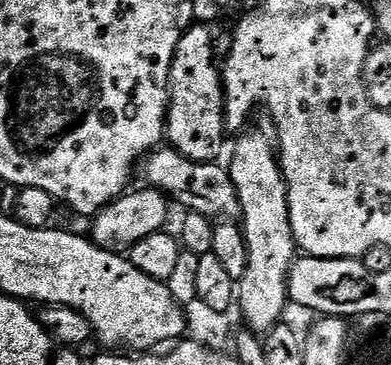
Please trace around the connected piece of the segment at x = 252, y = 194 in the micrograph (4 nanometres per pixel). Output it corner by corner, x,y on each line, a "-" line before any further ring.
246,131
240,137
237,149
233,152
233,161
227,164
231,174
231,182
235,182
237,197
241,203
241,220
245,241
249,247
249,269
239,281
239,308
245,315
248,331
258,334
268,334
274,327
282,323
285,305
289,299
289,271
299,249
293,240
293,227
289,217
289,187
285,185
285,176
281,173
281,161
274,141
269,140
261,132

